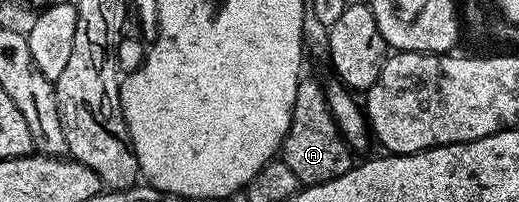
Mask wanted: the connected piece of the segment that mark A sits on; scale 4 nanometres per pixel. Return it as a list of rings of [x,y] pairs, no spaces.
[[[299,79],[296,86],[296,102],[292,106],[292,122],[282,140],[280,159],[296,174],[299,185],[323,184],[340,178],[352,167],[352,149],[340,134],[328,110],[328,98],[323,81]]]

